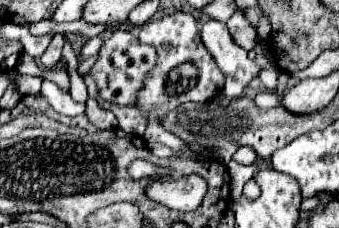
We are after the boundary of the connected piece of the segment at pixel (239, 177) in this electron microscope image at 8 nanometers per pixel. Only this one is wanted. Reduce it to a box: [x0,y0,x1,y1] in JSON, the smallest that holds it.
[228,161,256,199]

